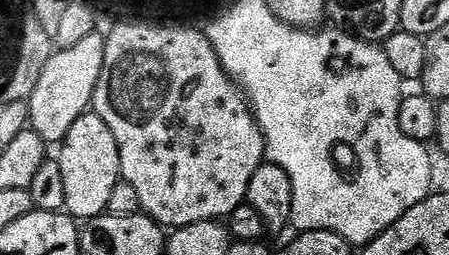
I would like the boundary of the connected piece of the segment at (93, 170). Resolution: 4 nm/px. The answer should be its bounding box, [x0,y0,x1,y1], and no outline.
[56,112,122,220]

